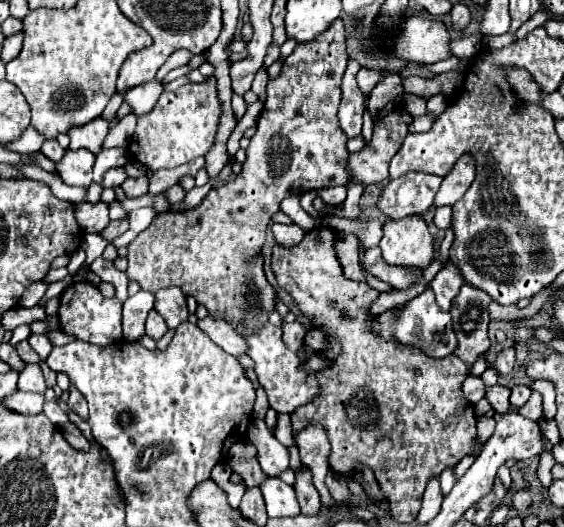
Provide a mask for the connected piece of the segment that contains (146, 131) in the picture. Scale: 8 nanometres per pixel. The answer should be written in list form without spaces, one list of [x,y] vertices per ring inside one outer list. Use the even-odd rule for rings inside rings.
[[[208,77],[202,83],[188,83],[172,93],[162,93],[156,107],[138,119],[128,151],[136,161],[146,163],[148,169],[178,167],[210,151],[218,133],[220,117],[222,103],[218,99],[216,77]]]

